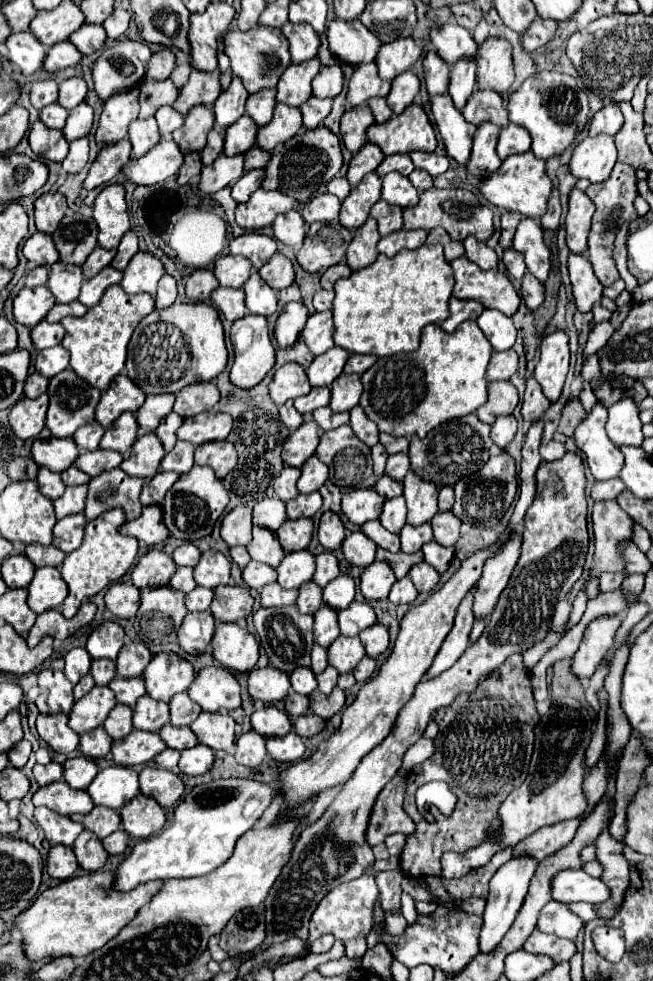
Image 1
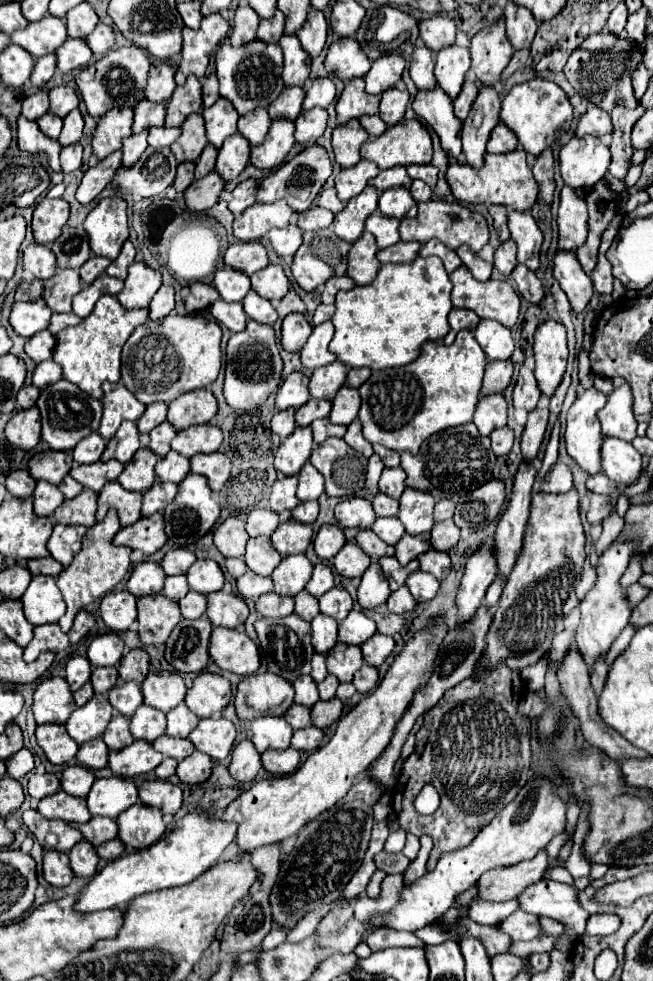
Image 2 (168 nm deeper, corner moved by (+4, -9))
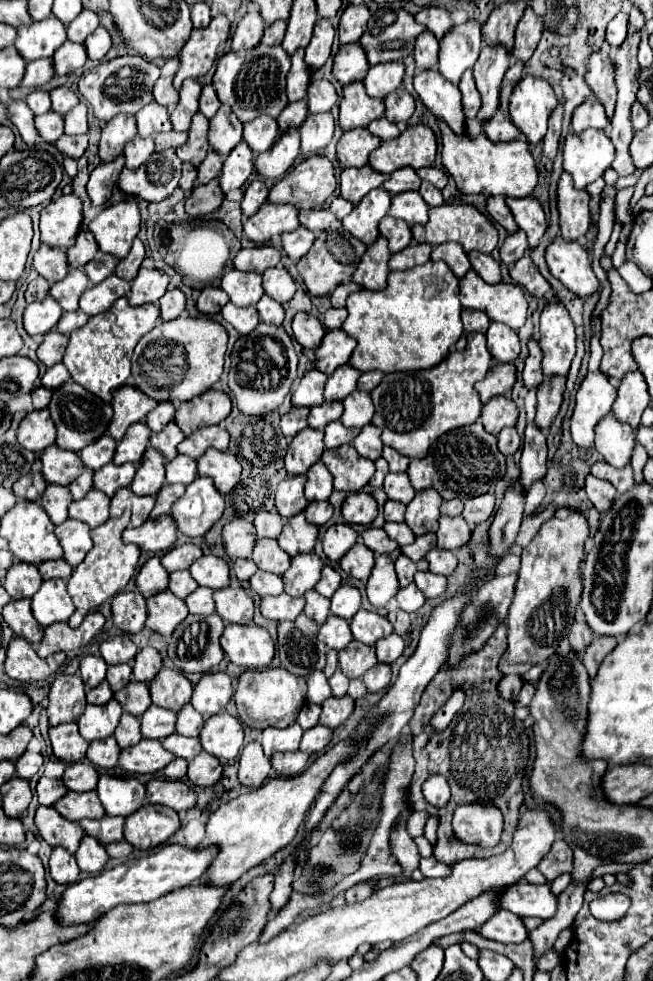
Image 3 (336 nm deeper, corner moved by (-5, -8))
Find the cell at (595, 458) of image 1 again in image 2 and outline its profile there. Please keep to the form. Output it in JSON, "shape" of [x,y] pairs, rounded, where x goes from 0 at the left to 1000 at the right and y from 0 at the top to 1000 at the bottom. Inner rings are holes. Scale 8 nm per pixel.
{"shape":[[[913,396],[888,398],[882,410],[870,418],[867,424],[867,457],[870,463],[885,471],[885,475],[900,481],[913,483],[922,481],[919,477],[919,457],[922,457],[922,440],[913,420],[925,416],[928,404]]]}

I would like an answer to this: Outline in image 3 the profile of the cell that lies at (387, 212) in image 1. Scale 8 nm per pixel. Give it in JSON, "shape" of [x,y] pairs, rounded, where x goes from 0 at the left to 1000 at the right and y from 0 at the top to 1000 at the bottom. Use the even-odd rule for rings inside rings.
{"shape":[[[593,219],[580,227],[580,235],[596,246],[599,258],[608,258],[629,248],[629,231],[617,223],[602,223]]]}

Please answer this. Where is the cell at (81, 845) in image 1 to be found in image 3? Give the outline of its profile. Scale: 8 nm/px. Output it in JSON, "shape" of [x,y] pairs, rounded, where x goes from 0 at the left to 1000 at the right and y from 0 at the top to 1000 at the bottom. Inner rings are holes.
{"shape":[[[130,851],[124,855],[124,861],[115,870],[118,874],[118,882],[127,890],[136,890],[136,892],[149,892],[158,888],[167,872],[161,867],[161,861],[155,857],[149,857],[145,853],[136,853]]]}

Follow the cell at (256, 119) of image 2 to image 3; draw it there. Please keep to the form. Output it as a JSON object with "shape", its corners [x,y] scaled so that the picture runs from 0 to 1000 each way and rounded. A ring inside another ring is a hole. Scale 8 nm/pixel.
{"shape":[[[400,117],[397,121],[387,121],[372,127],[372,142],[378,144],[378,148],[391,158],[418,150],[424,140],[427,140],[427,127],[421,121],[412,121],[409,117]]]}

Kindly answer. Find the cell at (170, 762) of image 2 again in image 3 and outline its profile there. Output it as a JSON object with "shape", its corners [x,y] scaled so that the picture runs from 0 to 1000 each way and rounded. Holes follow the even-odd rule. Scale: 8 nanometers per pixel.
{"shape":[[[265,774],[265,776],[250,784],[250,788],[253,788],[256,794],[265,794],[265,796],[280,794],[280,792],[286,790],[286,776],[283,776],[283,774]]]}

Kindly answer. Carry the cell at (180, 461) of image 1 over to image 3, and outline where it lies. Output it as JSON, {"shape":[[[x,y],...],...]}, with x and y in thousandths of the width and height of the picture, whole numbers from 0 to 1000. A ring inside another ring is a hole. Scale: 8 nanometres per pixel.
{"shape":[[[271,464],[256,472],[256,492],[289,494],[302,486],[302,470],[286,464]]]}

